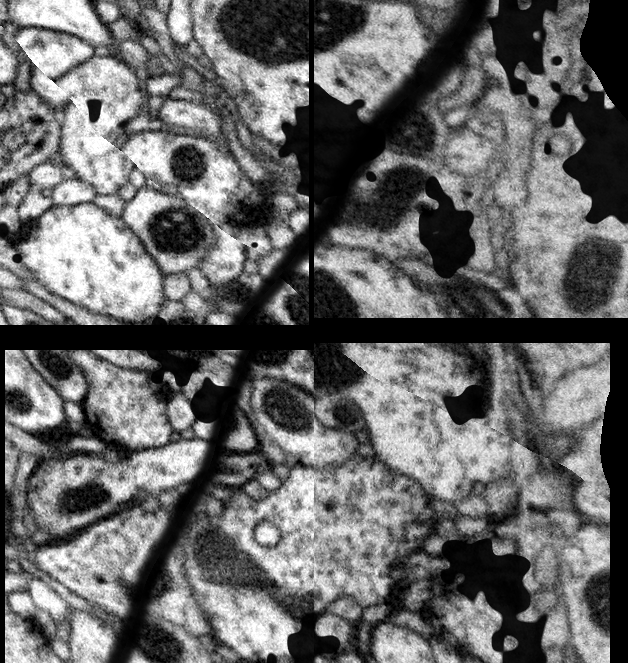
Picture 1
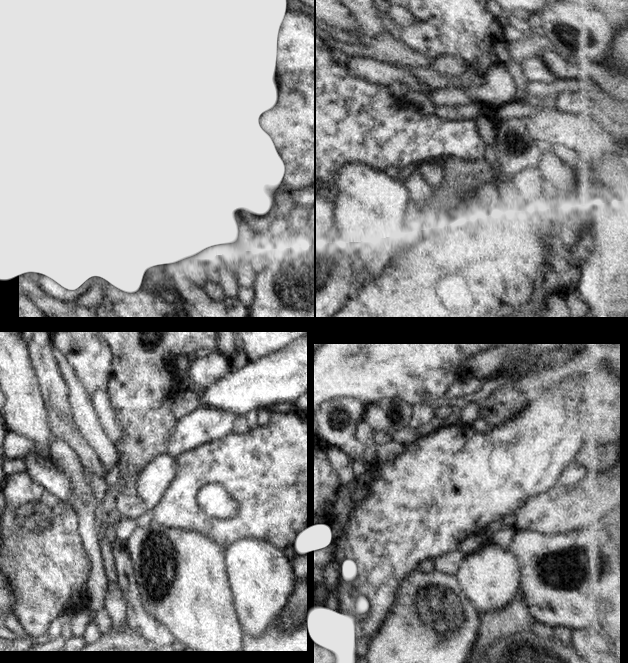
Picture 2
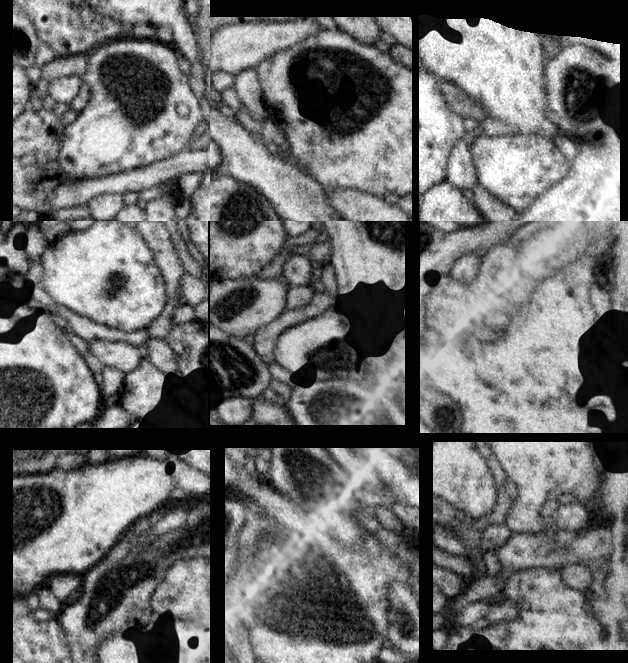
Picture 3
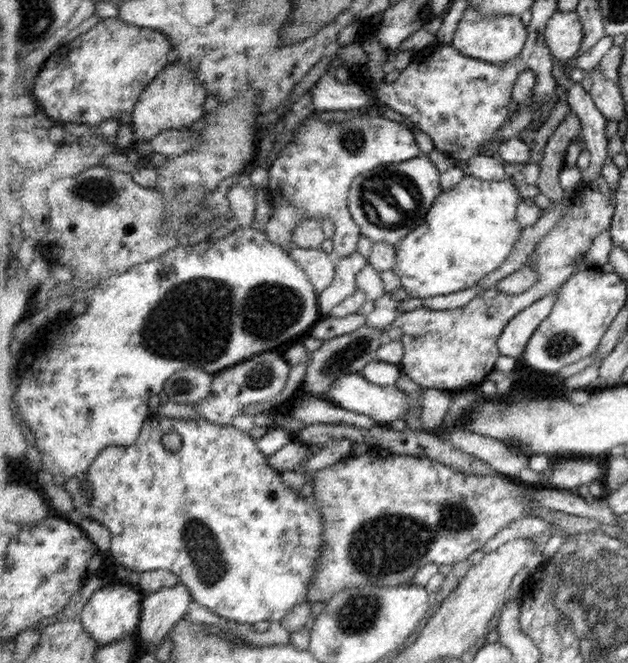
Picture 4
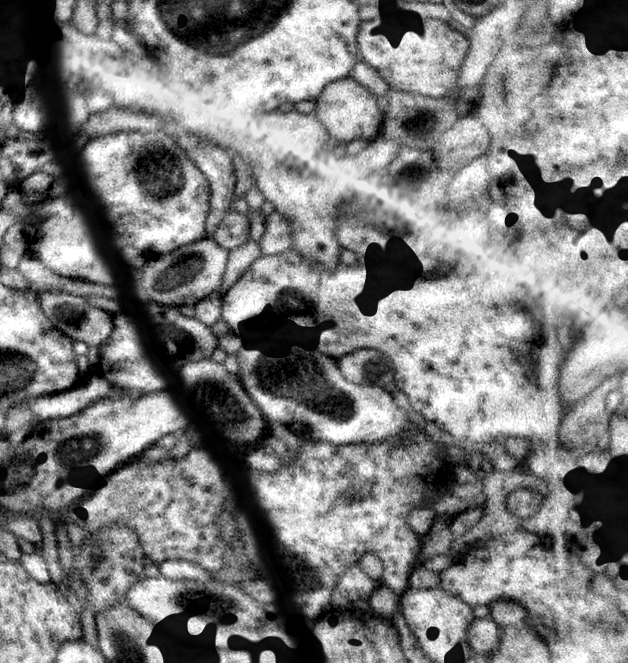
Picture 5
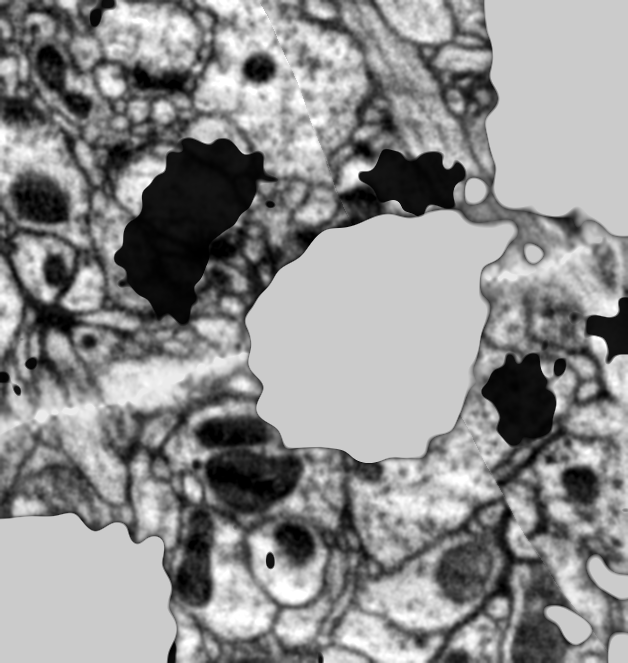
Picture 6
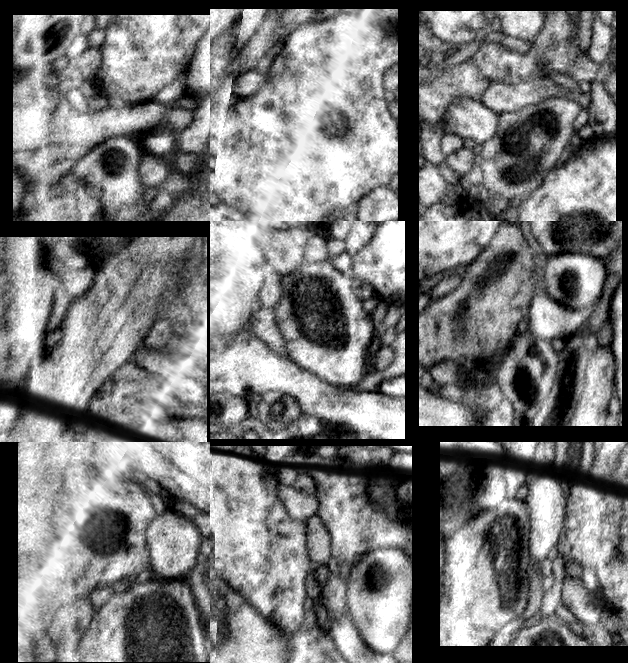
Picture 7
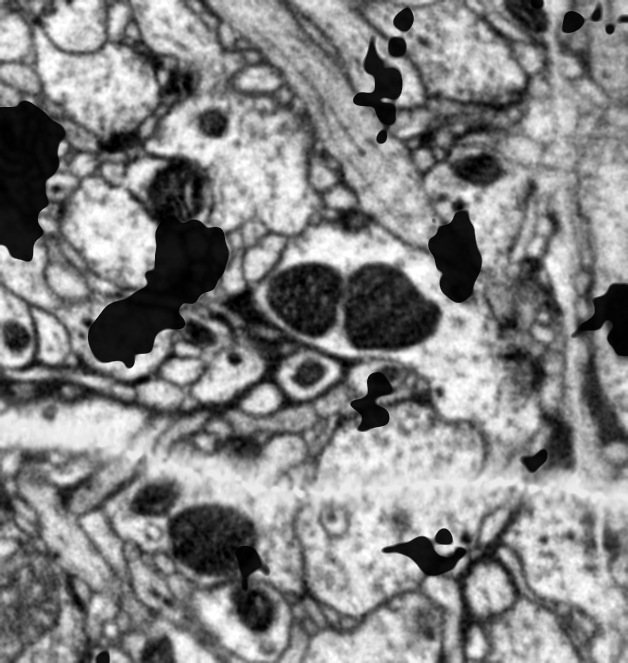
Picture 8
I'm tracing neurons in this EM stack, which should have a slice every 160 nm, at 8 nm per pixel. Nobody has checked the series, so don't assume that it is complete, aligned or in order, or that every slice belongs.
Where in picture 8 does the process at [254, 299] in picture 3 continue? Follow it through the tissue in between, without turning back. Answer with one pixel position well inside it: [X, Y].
[259, 261]

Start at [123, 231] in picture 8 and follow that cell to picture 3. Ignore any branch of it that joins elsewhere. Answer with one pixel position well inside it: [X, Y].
[107, 274]

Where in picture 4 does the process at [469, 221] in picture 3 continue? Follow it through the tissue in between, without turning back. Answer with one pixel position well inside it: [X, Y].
[173, 99]

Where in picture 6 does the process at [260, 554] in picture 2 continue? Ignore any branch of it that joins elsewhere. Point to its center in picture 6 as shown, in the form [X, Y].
[289, 557]

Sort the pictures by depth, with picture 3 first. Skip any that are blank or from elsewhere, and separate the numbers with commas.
3, 5, 1, 4, 8, 6, 7, 2

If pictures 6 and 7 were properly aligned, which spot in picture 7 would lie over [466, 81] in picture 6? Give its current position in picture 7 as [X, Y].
[169, 141]

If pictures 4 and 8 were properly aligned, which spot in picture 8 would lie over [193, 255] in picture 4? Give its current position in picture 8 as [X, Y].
[375, 243]

